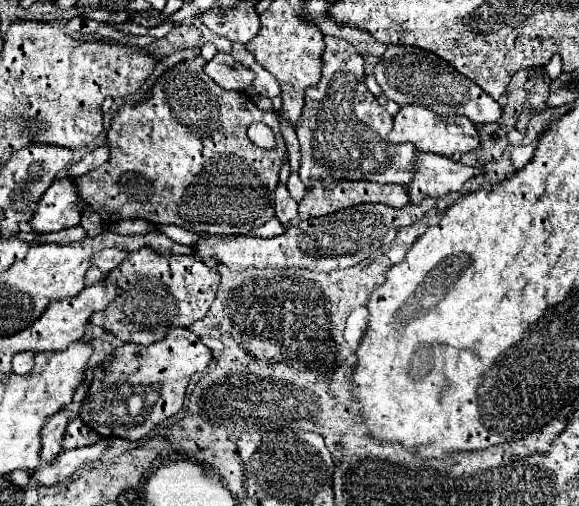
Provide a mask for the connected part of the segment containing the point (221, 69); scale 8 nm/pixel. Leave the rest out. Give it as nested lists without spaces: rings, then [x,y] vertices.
[[[217,53],[205,65],[205,73],[219,87],[223,87],[223,89],[235,89],[235,91],[245,91],[253,83],[253,79],[255,79],[255,73],[251,69],[247,69],[245,65],[241,65],[239,61],[235,61],[227,53]]]

